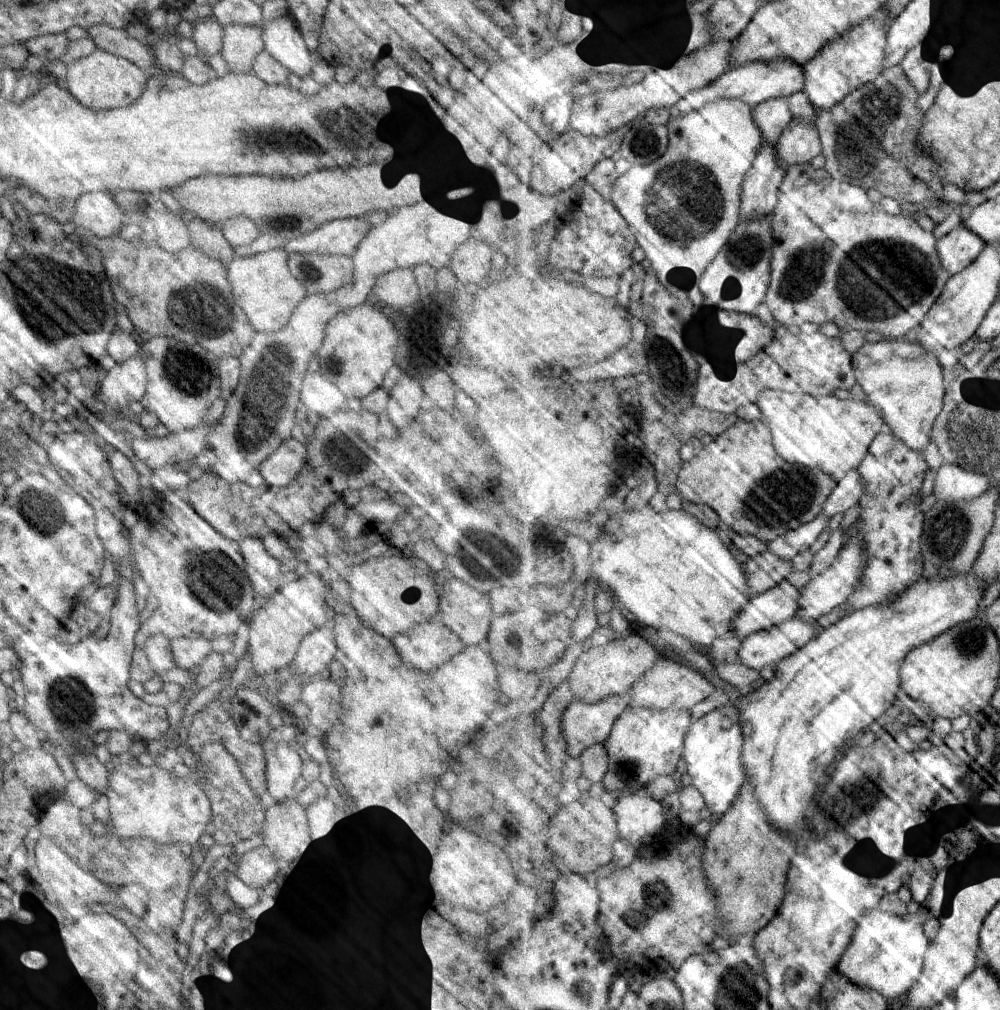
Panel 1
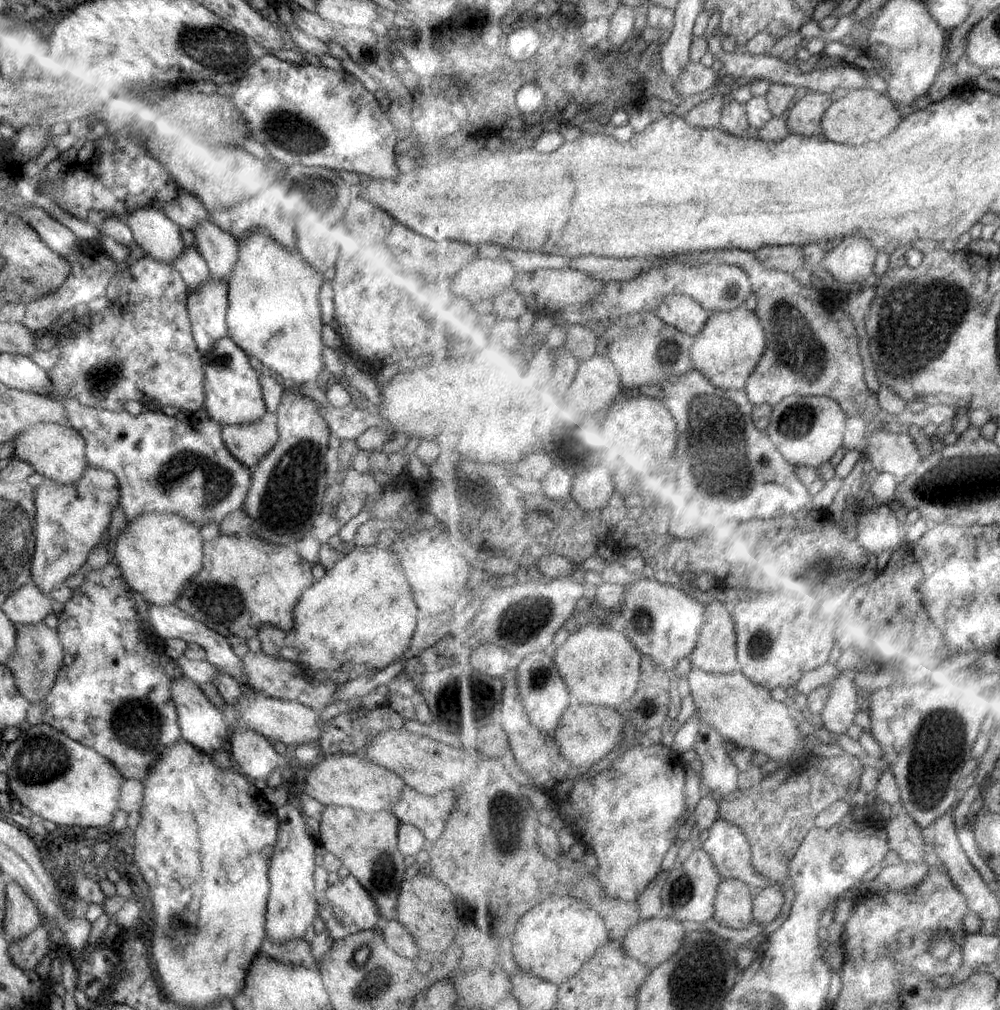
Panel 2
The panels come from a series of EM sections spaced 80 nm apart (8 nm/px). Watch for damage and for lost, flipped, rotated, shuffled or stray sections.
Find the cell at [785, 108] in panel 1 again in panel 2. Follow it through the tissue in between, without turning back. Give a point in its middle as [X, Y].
[218, 251]

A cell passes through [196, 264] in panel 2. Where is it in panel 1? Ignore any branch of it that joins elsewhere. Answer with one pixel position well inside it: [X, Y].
[801, 143]

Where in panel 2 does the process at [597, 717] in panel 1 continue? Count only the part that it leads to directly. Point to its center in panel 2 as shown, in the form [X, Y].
[426, 814]

